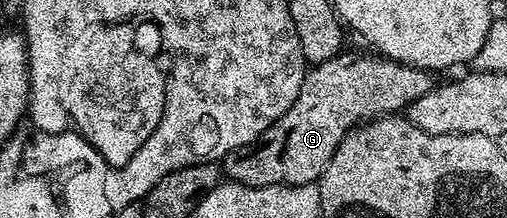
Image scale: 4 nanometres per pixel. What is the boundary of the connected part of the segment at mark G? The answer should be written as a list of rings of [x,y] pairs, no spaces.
[[[349,50],[333,56],[328,62],[313,65],[307,71],[304,82],[300,82],[300,94],[296,94],[296,102],[260,134],[251,144],[240,146],[222,157],[220,167],[225,179],[237,182],[246,188],[259,188],[260,186],[276,186],[277,184],[312,184],[322,175],[324,166],[336,154],[336,146],[340,146],[342,139],[352,129],[367,120],[375,120],[378,116],[398,114],[409,109],[420,94],[428,94],[430,88],[435,87],[436,80],[424,68],[413,68],[395,60],[387,60],[381,54],[370,56],[353,56]]]

